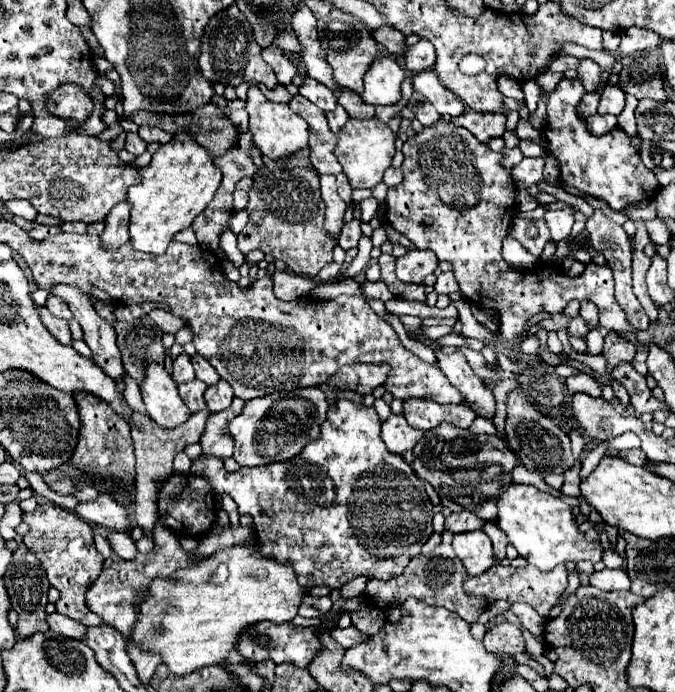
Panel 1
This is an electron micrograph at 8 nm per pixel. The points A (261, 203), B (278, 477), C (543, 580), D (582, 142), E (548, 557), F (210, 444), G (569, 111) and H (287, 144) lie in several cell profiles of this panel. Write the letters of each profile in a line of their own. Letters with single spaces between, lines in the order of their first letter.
A
B
C
D G
E
F
H

